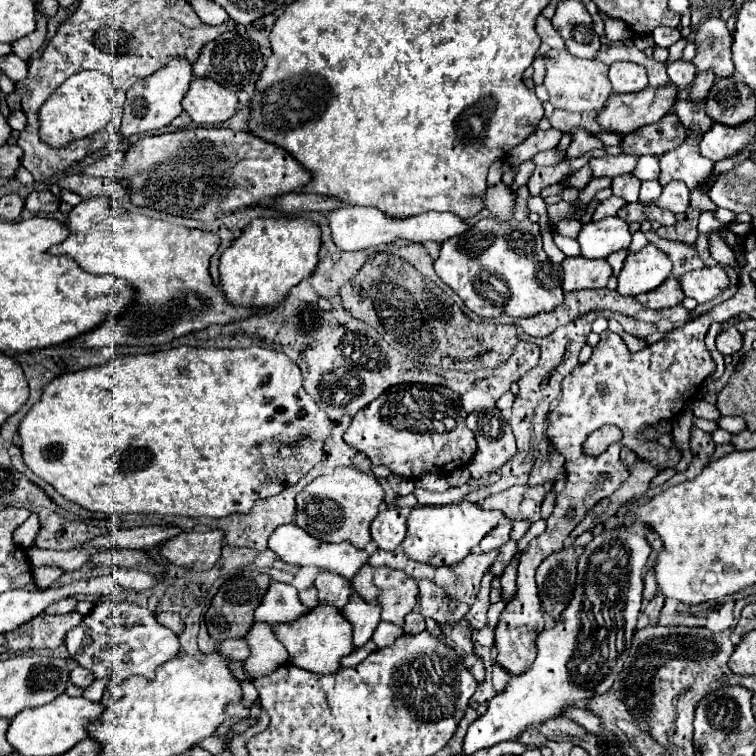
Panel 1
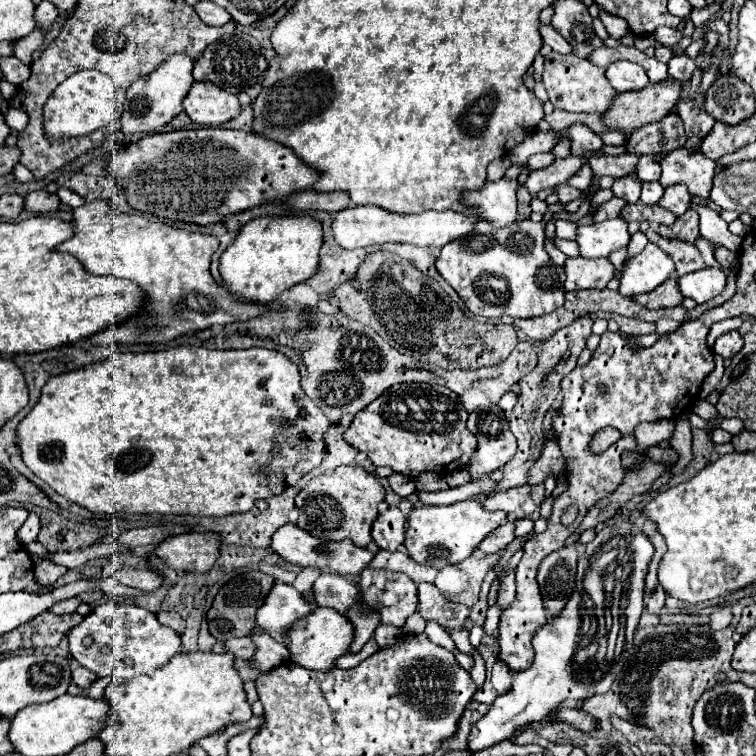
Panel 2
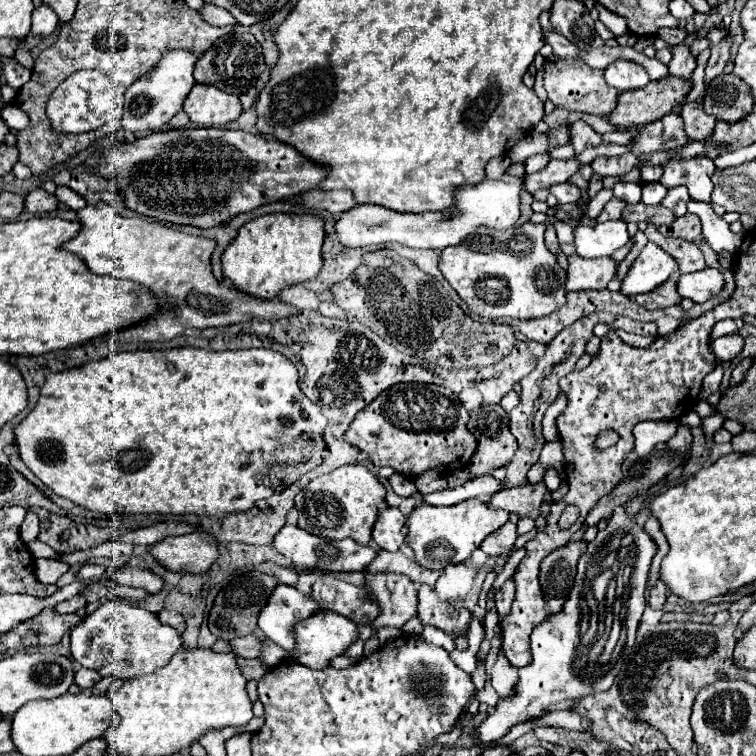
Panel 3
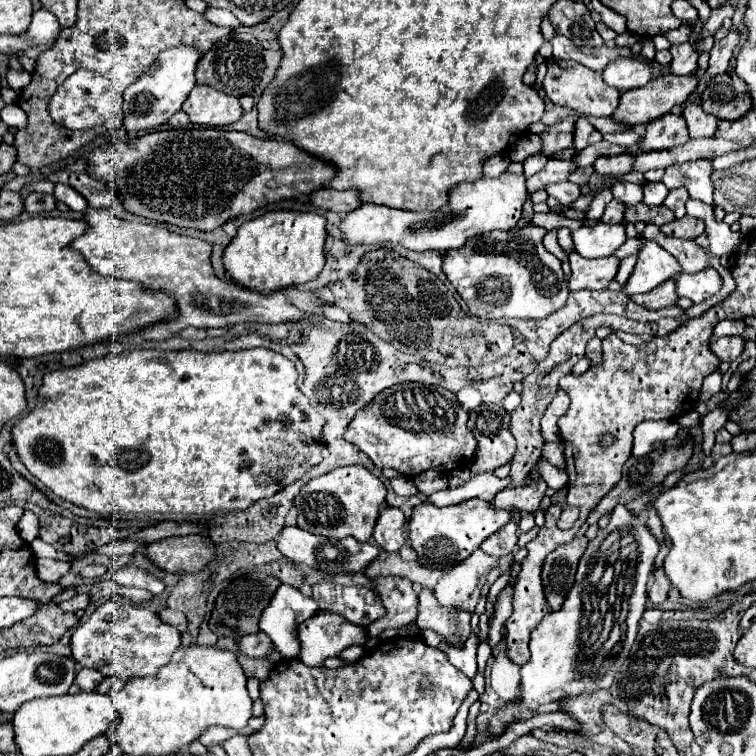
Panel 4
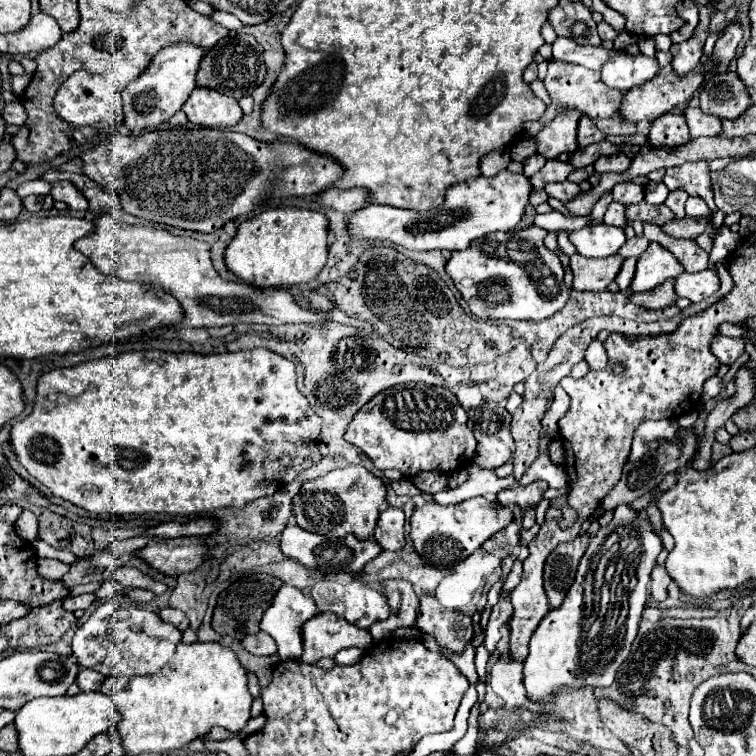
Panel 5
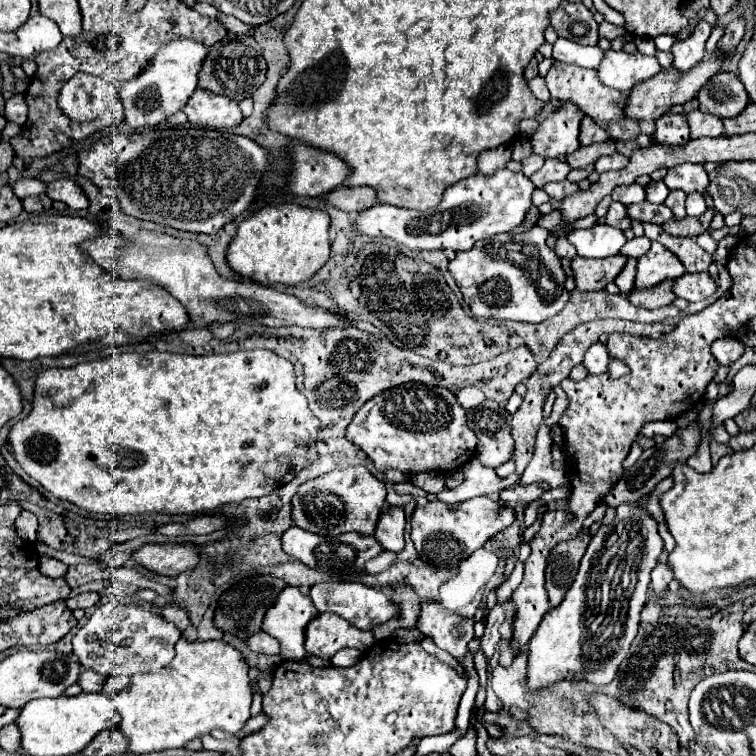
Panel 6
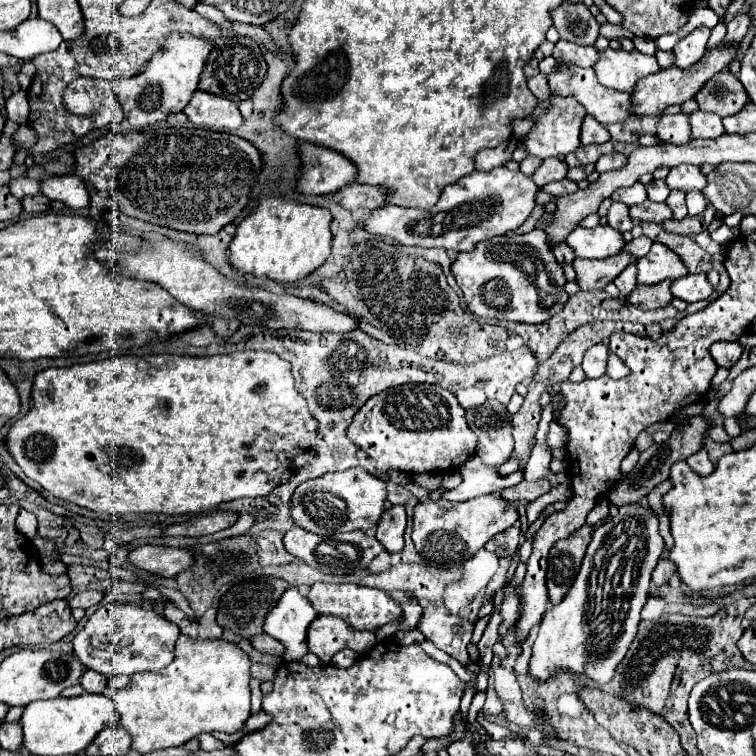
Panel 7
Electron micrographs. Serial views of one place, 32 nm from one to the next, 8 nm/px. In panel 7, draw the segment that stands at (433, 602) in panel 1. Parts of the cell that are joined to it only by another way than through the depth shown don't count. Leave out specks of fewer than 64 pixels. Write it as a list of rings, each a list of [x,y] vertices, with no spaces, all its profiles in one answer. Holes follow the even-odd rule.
[[[426,608],[418,630],[440,650],[456,658],[468,672],[478,674],[480,668],[470,660],[466,646],[472,638],[472,624],[448,612],[448,608]]]

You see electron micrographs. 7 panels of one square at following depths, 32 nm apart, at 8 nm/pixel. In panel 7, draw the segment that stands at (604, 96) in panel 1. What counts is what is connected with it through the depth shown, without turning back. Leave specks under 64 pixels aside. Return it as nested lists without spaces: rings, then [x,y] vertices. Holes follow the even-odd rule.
[[[558,64],[550,74],[548,74],[548,86],[554,94],[560,96],[574,96],[588,114],[592,114],[600,124],[620,124],[628,118],[634,116],[632,110],[632,94],[630,92],[616,92],[612,88],[604,88],[600,82],[596,82],[596,74],[592,68],[580,68],[580,66],[566,66]]]

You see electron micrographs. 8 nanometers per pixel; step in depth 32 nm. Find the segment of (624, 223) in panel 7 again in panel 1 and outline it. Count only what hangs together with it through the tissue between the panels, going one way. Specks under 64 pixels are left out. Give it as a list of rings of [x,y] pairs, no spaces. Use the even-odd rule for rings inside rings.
[[[612,196],[612,198],[608,198],[608,200],[604,200],[604,202],[598,204],[598,208],[596,208],[594,214],[592,214],[592,220],[598,222],[598,220],[604,220],[604,218],[608,218],[608,216],[616,216],[618,210],[620,210],[624,204],[626,204],[626,200],[620,200],[620,198]]]

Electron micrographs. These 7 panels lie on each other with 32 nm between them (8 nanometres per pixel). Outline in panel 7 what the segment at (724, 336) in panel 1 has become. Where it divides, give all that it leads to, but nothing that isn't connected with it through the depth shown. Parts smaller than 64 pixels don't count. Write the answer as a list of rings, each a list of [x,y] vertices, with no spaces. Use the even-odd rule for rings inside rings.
[[[716,342],[710,346],[710,354],[716,362],[716,366],[732,368],[738,358],[742,356],[742,346],[738,342]]]

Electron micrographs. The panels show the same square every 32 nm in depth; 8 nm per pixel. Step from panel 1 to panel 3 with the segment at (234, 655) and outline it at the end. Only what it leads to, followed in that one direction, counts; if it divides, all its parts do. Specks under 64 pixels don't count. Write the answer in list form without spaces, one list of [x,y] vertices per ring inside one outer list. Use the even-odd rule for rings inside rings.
[[[248,634],[248,636],[242,636],[242,638],[230,640],[230,644],[234,646],[236,656],[244,656],[244,658],[258,658],[264,650],[262,640],[256,634]]]

